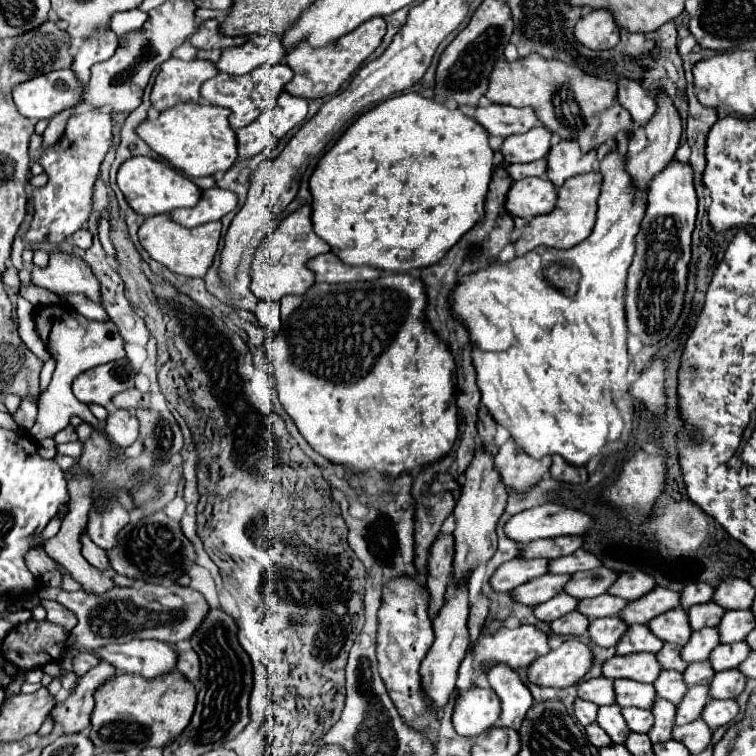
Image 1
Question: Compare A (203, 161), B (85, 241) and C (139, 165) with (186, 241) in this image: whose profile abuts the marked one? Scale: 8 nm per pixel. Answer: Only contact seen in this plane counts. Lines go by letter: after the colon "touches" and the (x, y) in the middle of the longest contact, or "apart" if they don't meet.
A: apart
B: apart
C: touches (157, 214)

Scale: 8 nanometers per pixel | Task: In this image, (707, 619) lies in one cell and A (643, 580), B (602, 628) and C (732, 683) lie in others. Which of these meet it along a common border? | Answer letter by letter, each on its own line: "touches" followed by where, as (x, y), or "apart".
A: apart
B: apart
C: apart

